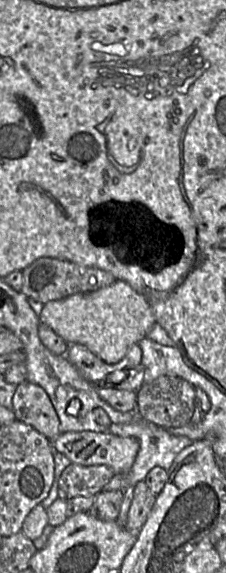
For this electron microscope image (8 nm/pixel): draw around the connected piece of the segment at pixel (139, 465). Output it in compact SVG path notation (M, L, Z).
M137 412L138 416L128 424L114 424L109 427L109 433L120 437L134 437L139 441L139 451L135 458L132 468L127 473L115 474L111 481L103 490L125 490L127 487L134 487L139 481L144 481L148 472L159 466L165 470L169 470L176 456L194 441L184 436L174 436L166 429L143 419Z

